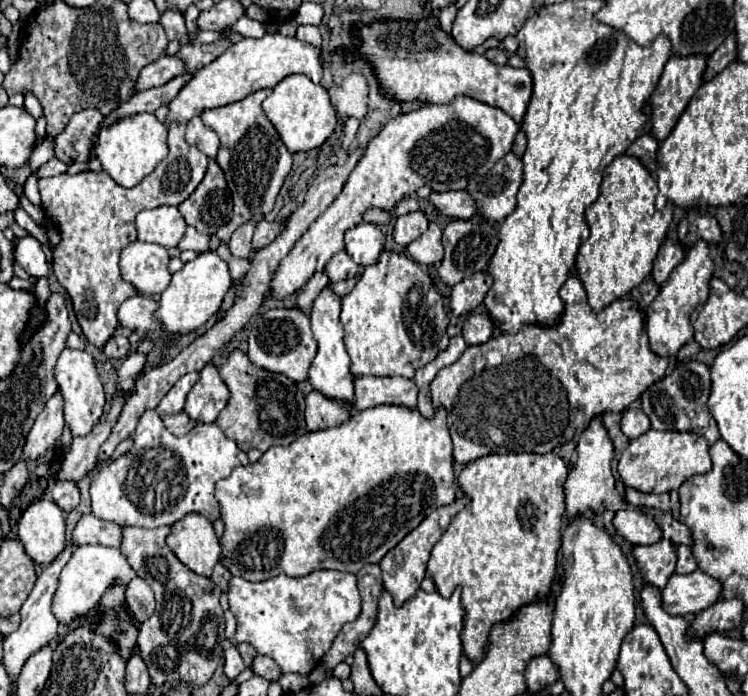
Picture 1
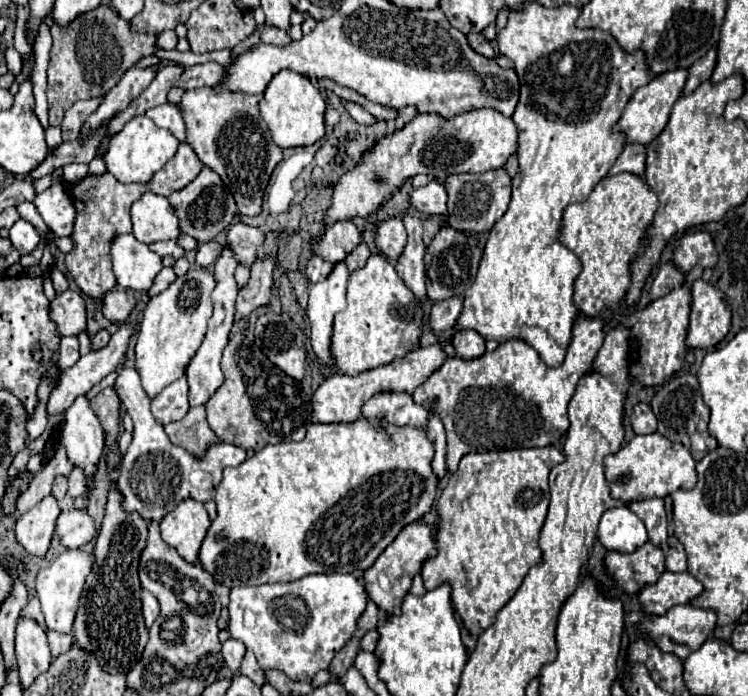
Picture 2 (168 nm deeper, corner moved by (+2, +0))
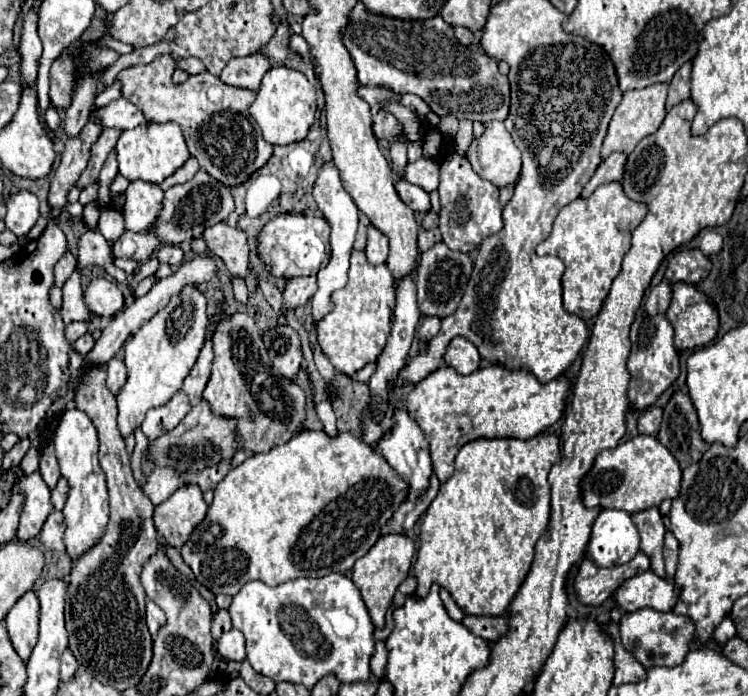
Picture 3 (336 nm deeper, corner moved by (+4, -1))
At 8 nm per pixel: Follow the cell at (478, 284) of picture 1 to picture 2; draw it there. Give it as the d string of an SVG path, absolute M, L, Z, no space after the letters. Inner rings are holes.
M459 295L447 297L447 299L433 305L431 317L429 317L429 327L435 333L451 331L455 327L455 323L457 323L461 311L463 311L463 297L459 297Z

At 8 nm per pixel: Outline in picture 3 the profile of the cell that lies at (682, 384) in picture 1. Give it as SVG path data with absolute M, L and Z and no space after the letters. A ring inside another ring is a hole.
M675 392L665 406L657 438L677 458L681 468L687 468L691 462L697 462L703 452L709 450L709 444L701 438L699 432L701 426L691 398L685 392Z

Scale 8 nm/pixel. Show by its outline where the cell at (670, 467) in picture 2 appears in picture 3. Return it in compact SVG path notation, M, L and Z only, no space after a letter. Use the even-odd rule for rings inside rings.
M635 436L627 442L621 442L617 448L613 450L603 450L593 466L589 468L589 472L583 476L581 480L581 498L583 498L583 506L585 508L617 508L617 510L625 510L629 514L659 506L663 500L673 500L679 494L679 486L681 486L681 468L675 462L675 458L669 454L669 450L655 438L655 436Z

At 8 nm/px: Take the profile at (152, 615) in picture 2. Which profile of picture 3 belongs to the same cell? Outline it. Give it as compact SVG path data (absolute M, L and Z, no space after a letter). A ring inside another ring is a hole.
M147 600L147 626L149 626L149 632L155 636L159 632L159 628L165 626L165 612L151 600Z

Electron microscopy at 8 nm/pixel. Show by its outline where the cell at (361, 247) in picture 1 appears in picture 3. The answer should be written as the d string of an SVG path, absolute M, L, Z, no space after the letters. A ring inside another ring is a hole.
M281 214L269 220L257 238L257 254L259 260L269 268L275 278L297 278L297 276L313 276L321 266L329 262L331 246L329 246L329 226L321 216L307 214Z

